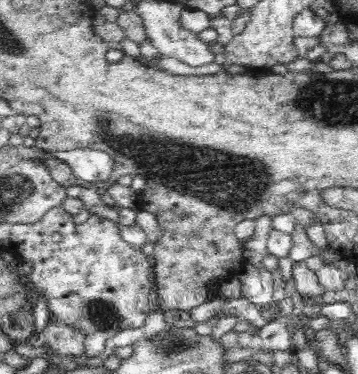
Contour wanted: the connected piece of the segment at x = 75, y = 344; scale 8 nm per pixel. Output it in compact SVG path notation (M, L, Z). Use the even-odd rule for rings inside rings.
M49 321L42 332L45 343L56 353L64 356L74 355L74 357L86 355L85 337L79 329L72 329Z

